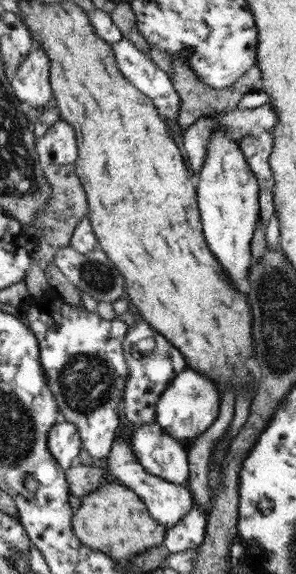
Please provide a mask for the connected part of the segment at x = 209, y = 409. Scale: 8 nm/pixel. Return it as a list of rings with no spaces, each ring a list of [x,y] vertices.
[[[185,368],[172,379],[167,389],[160,395],[155,420],[165,433],[174,439],[196,439],[218,418],[220,403],[221,394],[216,384],[198,371]]]

